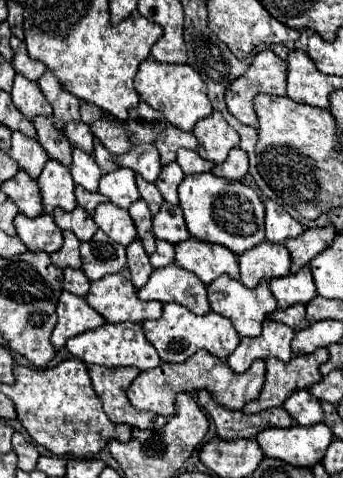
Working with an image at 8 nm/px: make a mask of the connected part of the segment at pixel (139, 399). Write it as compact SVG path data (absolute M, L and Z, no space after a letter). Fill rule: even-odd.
M196 351L184 363L174 363L174 365L162 363L156 369L142 371L136 377L136 381L128 387L128 399L136 409L170 417L174 413L174 397L178 391L208 389L214 395L214 399L218 399L220 405L224 405L228 409L242 409L244 403L256 399L260 395L260 389L264 385L264 375L266 375L266 365L262 359L256 359L248 371L234 373L224 361L212 357L208 351Z

